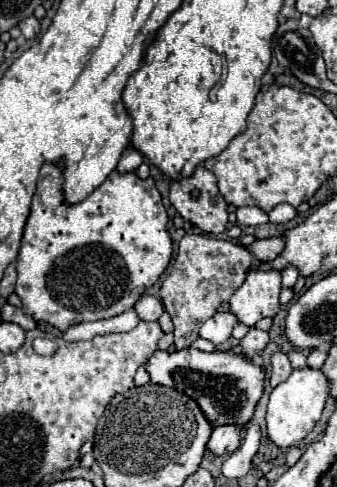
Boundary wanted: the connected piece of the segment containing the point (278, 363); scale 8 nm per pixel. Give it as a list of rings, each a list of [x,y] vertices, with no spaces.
[[[274,353],[272,355],[272,371],[270,371],[270,387],[276,387],[278,383],[286,381],[292,371],[294,369],[292,369],[286,353]]]

